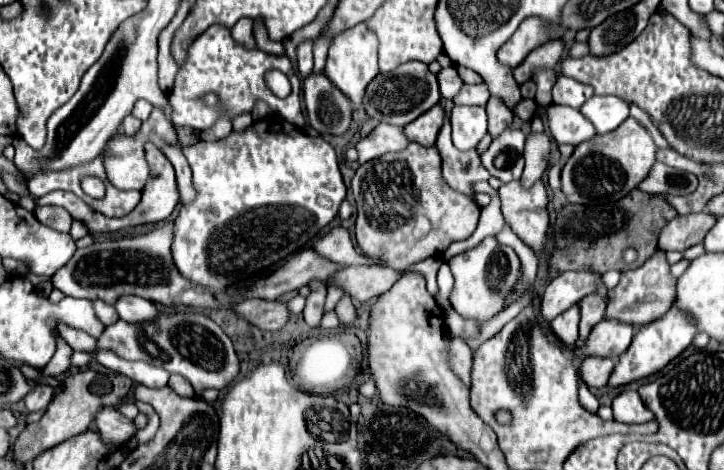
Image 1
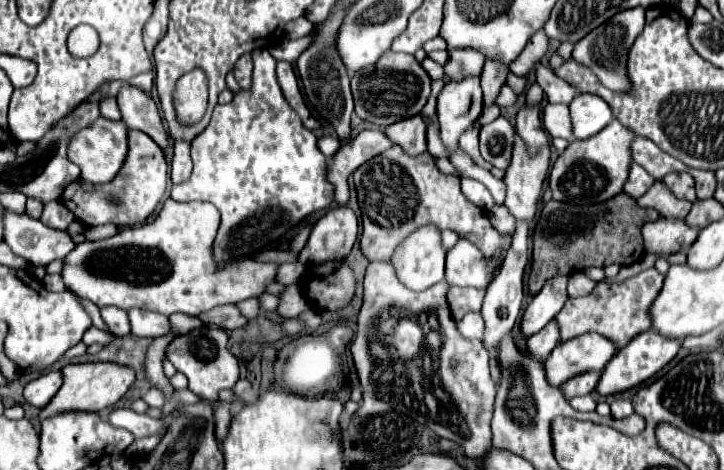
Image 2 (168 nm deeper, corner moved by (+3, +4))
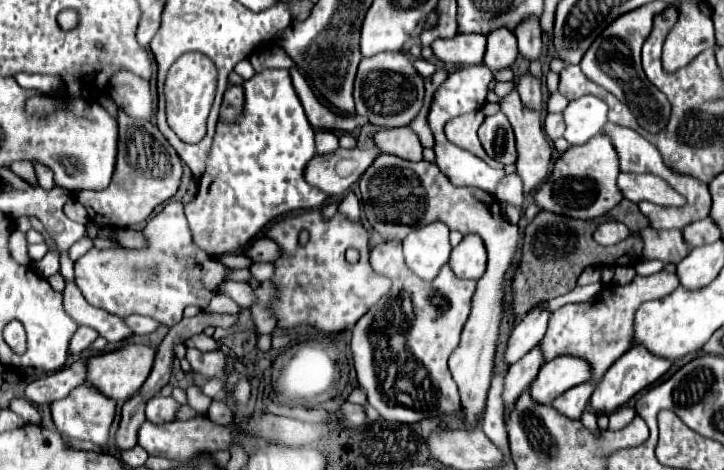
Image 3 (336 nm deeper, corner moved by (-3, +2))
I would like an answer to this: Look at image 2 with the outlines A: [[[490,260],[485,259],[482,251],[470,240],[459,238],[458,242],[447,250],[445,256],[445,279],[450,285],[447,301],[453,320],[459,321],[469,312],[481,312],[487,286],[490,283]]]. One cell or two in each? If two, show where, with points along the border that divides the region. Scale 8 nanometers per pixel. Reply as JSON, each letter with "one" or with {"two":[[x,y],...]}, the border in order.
{"A":{"two":[[451,287],[473,286],[486,288]]}}

